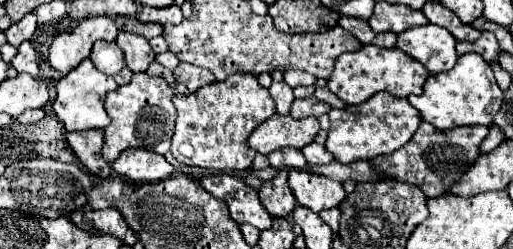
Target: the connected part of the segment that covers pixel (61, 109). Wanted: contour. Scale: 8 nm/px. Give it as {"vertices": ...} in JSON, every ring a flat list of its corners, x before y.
{"vertices":[[84,59,76,69,72,69,66,77,62,77,56,83,58,97,54,99,54,105,52,105,54,113,64,123,66,131,104,129,110,123,110,117,104,111,104,99,106,99,106,93,116,89,116,87,118,85,116,85,116,81,110,75,98,71,90,59]]}

